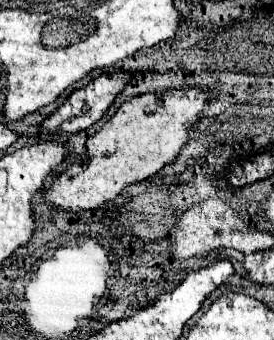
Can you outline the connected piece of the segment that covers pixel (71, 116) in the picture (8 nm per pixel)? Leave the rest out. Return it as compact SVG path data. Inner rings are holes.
M115 72L115 74L103 74L95 80L91 80L87 86L75 90L45 122L43 122L43 130L47 132L65 132L65 134L75 134L81 130L87 130L87 126L95 124L97 120L101 120L101 116L107 112L107 108L111 106L111 102L115 100L115 96L125 88L125 84L131 80L129 72Z

